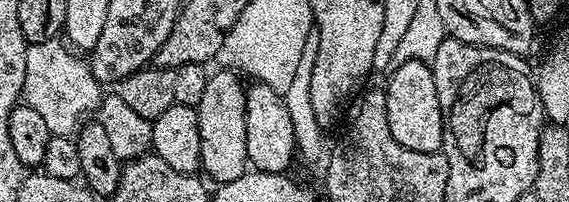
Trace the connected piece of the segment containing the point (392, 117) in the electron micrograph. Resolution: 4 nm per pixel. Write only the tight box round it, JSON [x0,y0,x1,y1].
[384,59,443,152]

